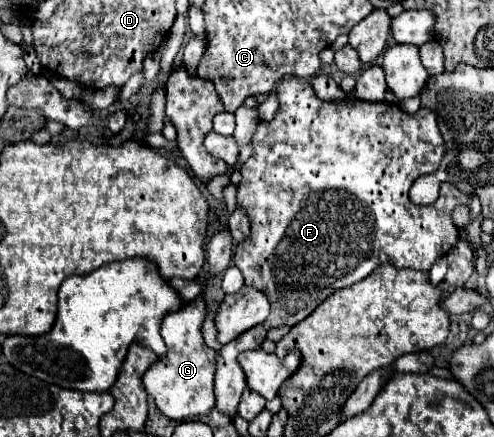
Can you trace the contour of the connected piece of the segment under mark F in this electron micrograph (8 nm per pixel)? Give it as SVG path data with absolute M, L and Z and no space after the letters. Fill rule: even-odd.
M285 77L277 89L275 89L275 95L279 99L279 109L273 117L273 121L265 123L261 121L257 125L257 133L251 141L253 145L253 155L243 163L241 167L241 185L237 187L237 203L241 207L245 207L249 219L251 219L251 237L249 241L243 241L241 245L235 247L235 265L241 269L243 277L245 277L245 283L259 289L259 291L265 291L267 293L267 299L271 301L271 315L267 317L265 323L249 329L247 333L241 333L237 339L233 339L231 343L227 343L219 353L217 353L217 373L215 373L215 397L217 397L217 411L233 417L237 413L237 405L239 405L239 397L243 393L243 389L247 387L245 383L245 373L237 361L237 355L243 353L243 351L249 351L249 349L261 349L261 343L265 341L265 335L269 329L273 327L279 327L279 325L297 325L299 321L303 321L305 317L309 317L313 313L313 309L325 301L333 291L337 289L343 289L343 287L349 287L361 279L365 279L379 263L391 263L395 267L411 267L411 269L421 269L421 271L429 271L431 265L447 255L453 245L459 241L459 229L455 227L453 219L451 219L451 211L453 207L457 207L459 203L467 203L469 197L459 191L455 185L451 183L441 183L441 193L439 193L439 199L431 205L415 205L409 201L409 187L411 183L421 177L421 175L431 175L439 169L439 163L441 163L441 157L445 155L445 143L443 143L443 137L439 133L439 125L437 125L437 117L431 109L419 109L415 115L409 115L405 113L401 107L393 105L393 103L367 103L367 101L359 101L359 99L345 99L345 101L321 101L315 93L313 93L313 87L307 79L297 79L297 77Z

